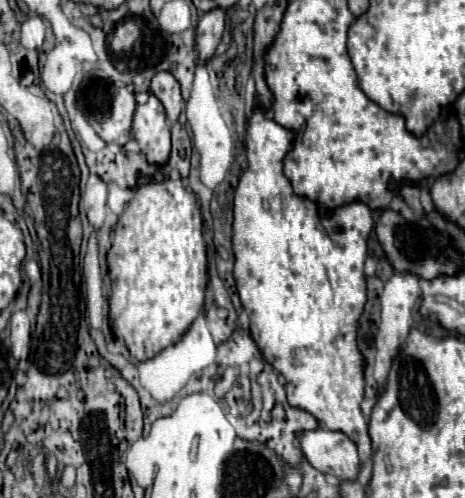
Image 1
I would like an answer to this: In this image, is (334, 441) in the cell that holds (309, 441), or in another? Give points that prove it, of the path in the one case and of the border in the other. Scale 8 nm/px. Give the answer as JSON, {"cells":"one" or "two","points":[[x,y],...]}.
{"cells":"one","points":[[321,441]]}

